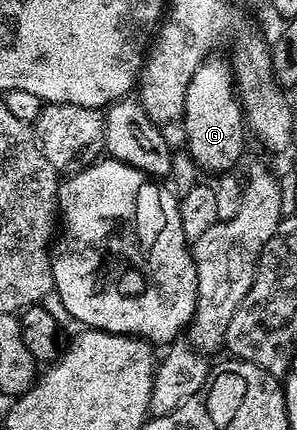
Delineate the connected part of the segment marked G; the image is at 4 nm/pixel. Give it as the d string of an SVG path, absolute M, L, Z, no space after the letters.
M218 56L211 57L209 60L203 62L202 67L198 69L195 74L192 76L192 80L188 84L188 92L186 93L186 108L184 111L184 123L186 122L186 146L190 149L190 158L194 165L196 165L199 171L204 172L204 170L211 170L214 173L214 176L221 175L223 172L230 172L234 169L233 166L237 164L238 161L242 158L242 149L246 146L246 130L248 134L248 126L244 121L244 115L242 113L242 104L238 100L238 96L235 90L235 80L234 72L229 61L221 62L218 59Z

